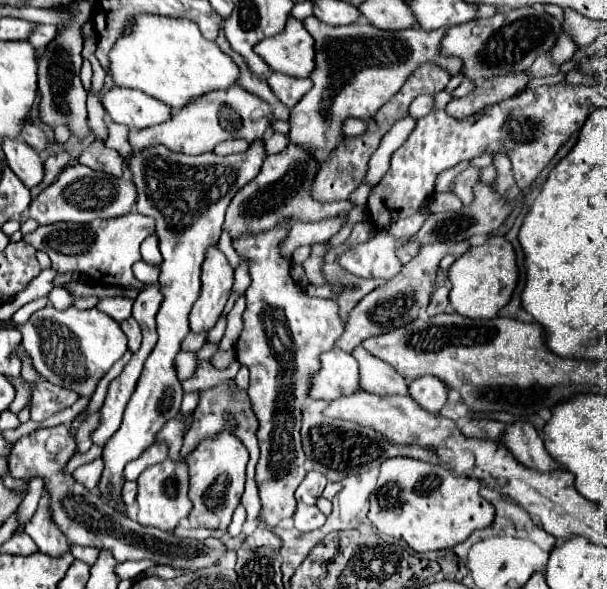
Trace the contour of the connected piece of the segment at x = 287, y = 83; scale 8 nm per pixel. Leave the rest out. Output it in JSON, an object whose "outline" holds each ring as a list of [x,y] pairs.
{"outline":[[[272,73],[268,77],[268,85],[272,87],[274,95],[286,105],[286,107],[294,107],[302,95],[312,87],[310,79],[294,79],[292,75],[282,75],[282,73]]]}

